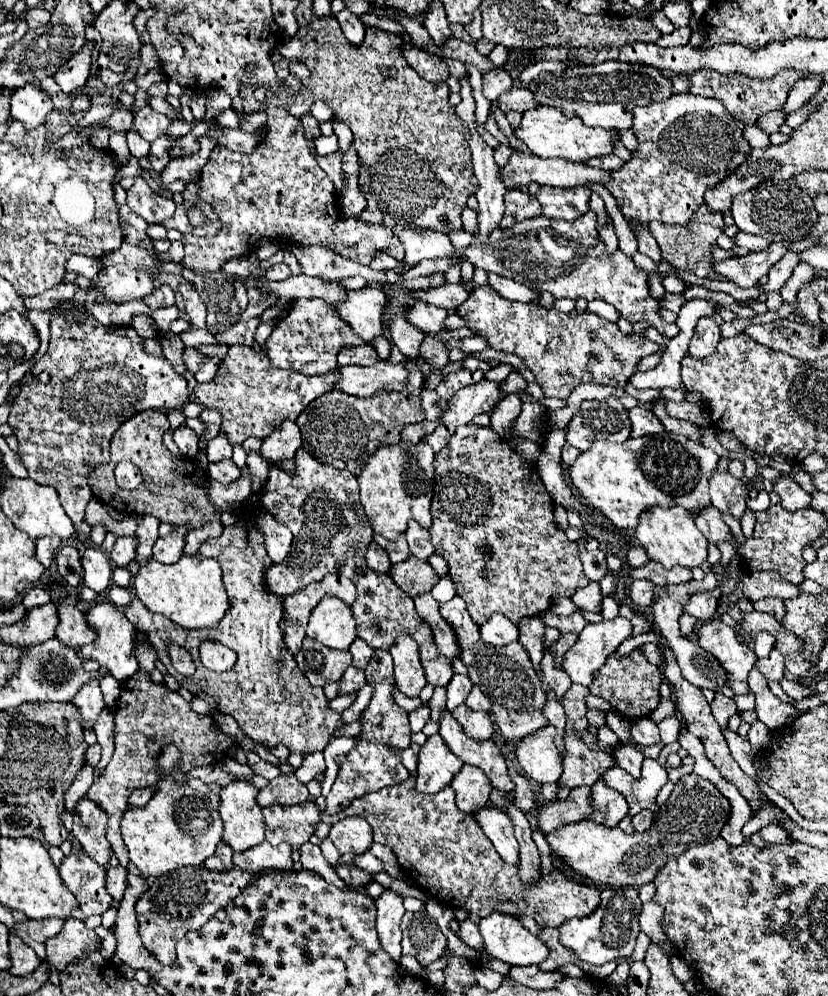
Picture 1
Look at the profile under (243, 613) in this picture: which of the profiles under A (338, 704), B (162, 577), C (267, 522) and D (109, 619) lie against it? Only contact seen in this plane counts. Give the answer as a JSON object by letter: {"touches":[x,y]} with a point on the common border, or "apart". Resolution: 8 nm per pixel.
{"A":{"touches":[333,709]},"B":{"touches":[179,624]},"C":{"touches":[263,537]},"D":{"touches":[129,620]}}

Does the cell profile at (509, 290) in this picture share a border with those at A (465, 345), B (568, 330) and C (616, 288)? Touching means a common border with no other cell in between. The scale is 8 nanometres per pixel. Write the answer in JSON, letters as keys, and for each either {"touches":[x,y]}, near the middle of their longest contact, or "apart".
{"A":"apart","B":{"touches":[507,298]},"C":{"touches":[516,281]}}

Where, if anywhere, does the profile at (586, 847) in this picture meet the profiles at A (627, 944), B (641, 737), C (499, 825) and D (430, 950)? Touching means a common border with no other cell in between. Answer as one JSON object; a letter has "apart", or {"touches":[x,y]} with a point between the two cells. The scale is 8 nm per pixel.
{"A":{"touches":[619,887]},"B":"apart","C":"apart","D":"apart"}

